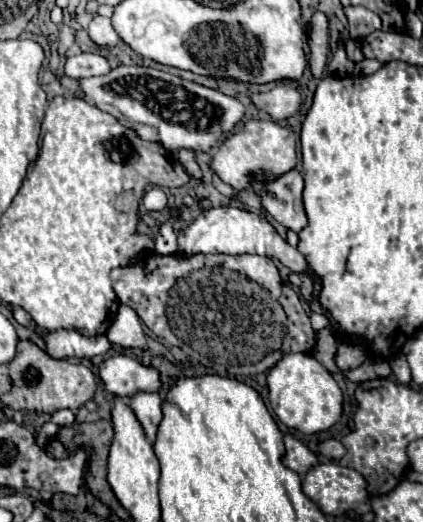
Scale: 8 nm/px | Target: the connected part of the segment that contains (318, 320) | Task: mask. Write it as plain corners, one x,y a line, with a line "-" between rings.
312,312
310,315
310,321
315,331
320,331
323,327
327,329
332,327
330,319
325,314

